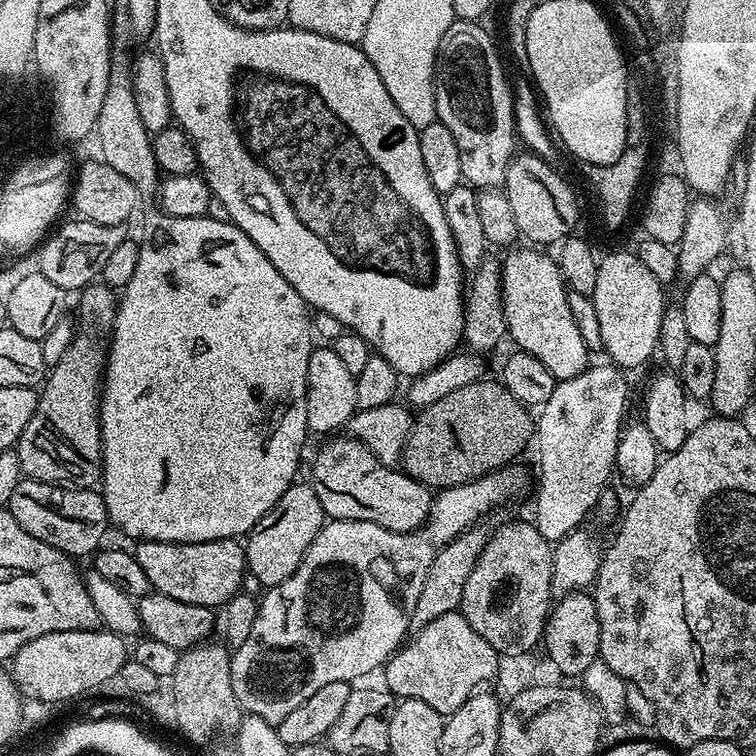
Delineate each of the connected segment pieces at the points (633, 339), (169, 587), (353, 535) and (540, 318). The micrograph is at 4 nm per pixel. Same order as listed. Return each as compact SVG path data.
M635 251L608 252L599 257L598 279L594 282L591 298L594 310L598 310L603 351L608 352L607 359L617 368L640 368L651 358L664 324L664 292L658 278L642 266Z
M239 539L215 540L214 542L198 542L197 544L175 544L174 542L158 542L157 540L140 540L134 548L138 558L138 566L150 578L152 591L161 592L170 598L178 598L178 602L190 602L194 606L206 606L216 610L228 603L231 596L241 591L240 584L246 580L246 557L244 544Z
M516 467L497 468L494 472L487 472L484 476L479 476L476 480L470 481L469 484L459 484L453 488L439 489L435 493L428 511L428 519L415 532L395 532L394 530L386 530L374 522L362 522L361 520L329 519L325 523L324 529L318 534L318 538L314 538L310 550L306 550L298 570L294 570L294 574L290 574L290 578L286 578L286 582L275 584L263 593L264 597L262 595L259 597L260 609L258 610L258 618L254 618L254 627L250 629L250 638L246 638L246 642L242 642L242 646L238 646L231 653L230 678L234 686L234 698L241 709L247 715L261 716L264 720L270 721L271 724L277 725L282 718L286 718L286 714L290 714L290 710L294 710L294 706L302 706L302 702L306 702L306 698L310 698L310 694L314 694L314 690L320 690L322 686L326 686L326 682L342 682L343 680L356 682L359 681L356 680L359 676L368 676L376 667L377 671L381 666L387 664L392 653L397 651L397 648L405 639L404 634L407 631L409 633L410 609L414 606L418 594L422 592L422 582L426 582L426 574L430 574L430 566L440 549L454 538L458 538L461 532L467 532L469 528L480 522L480 519L487 512L492 512L499 504L506 503L511 496L523 494L524 487L528 484L528 476L522 469Z
M536 246L518 247L513 247L513 252L503 257L500 269L508 336L516 339L515 347L519 351L538 358L557 381L574 378L589 366L590 349L582 342L582 333L570 314L569 289L564 276L555 259L544 253L547 251Z

